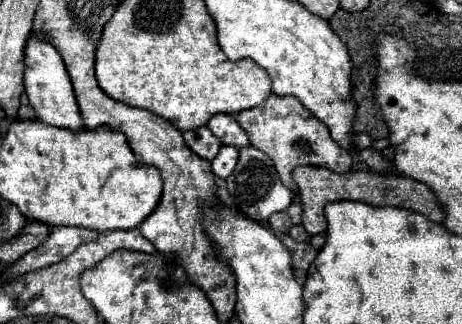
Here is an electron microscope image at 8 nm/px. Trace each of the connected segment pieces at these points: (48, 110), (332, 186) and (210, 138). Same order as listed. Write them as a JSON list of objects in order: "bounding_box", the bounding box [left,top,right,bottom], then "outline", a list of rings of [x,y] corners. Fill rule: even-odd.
[{"bounding_box":[25,37,85,131],"outline":[[[35,37],[29,39],[27,49],[25,49],[25,93],[39,121],[61,127],[61,129],[71,129],[71,131],[85,127],[81,121],[79,105],[77,105],[77,99],[75,99],[75,93],[73,93],[61,55],[57,53],[53,45],[49,45],[47,41],[39,41]]]},{"bounding_box":[293,167,445,235],"outline":[[[297,167],[293,171],[293,181],[299,187],[299,203],[303,207],[303,227],[309,235],[319,235],[327,231],[327,219],[325,219],[323,209],[327,203],[333,203],[333,201],[355,199],[355,201],[369,203],[375,207],[381,207],[381,205],[403,207],[403,209],[411,209],[411,211],[425,215],[433,223],[443,223],[445,219],[445,211],[441,203],[437,201],[435,193],[425,183],[419,183],[411,177],[403,177],[403,175],[385,177],[385,175],[377,175],[371,171],[349,171],[345,175],[339,175],[325,167]]]},{"bounding_box":[183,127,221,161],"outline":[[[207,127],[191,129],[191,131],[183,133],[183,139],[191,151],[195,151],[201,159],[207,159],[207,161],[213,161],[221,147],[219,139],[215,139],[215,135]]]}]

